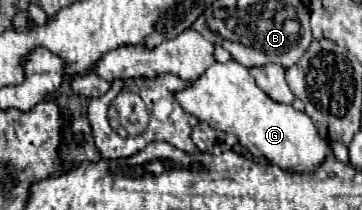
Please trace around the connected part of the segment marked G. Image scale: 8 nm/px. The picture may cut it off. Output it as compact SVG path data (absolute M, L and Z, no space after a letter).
M234 59L228 63L216 61L206 73L192 81L192 85L180 89L174 97L186 113L218 131L236 135L252 155L264 155L282 169L294 169L300 173L314 171L330 155L330 145L318 135L312 119L306 113L296 111L292 105L274 103L260 87L256 87L250 71Z

